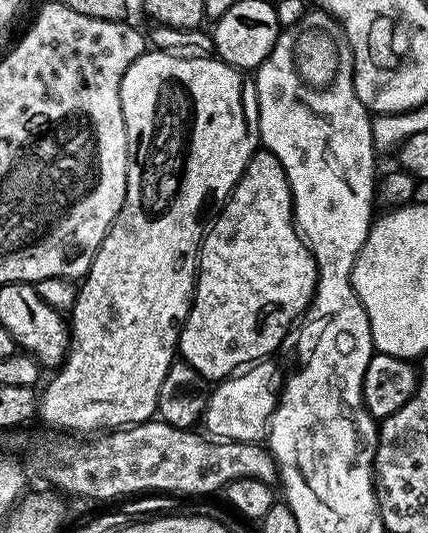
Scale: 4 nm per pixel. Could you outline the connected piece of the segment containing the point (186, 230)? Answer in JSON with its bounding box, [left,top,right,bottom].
[37,51,260,435]

